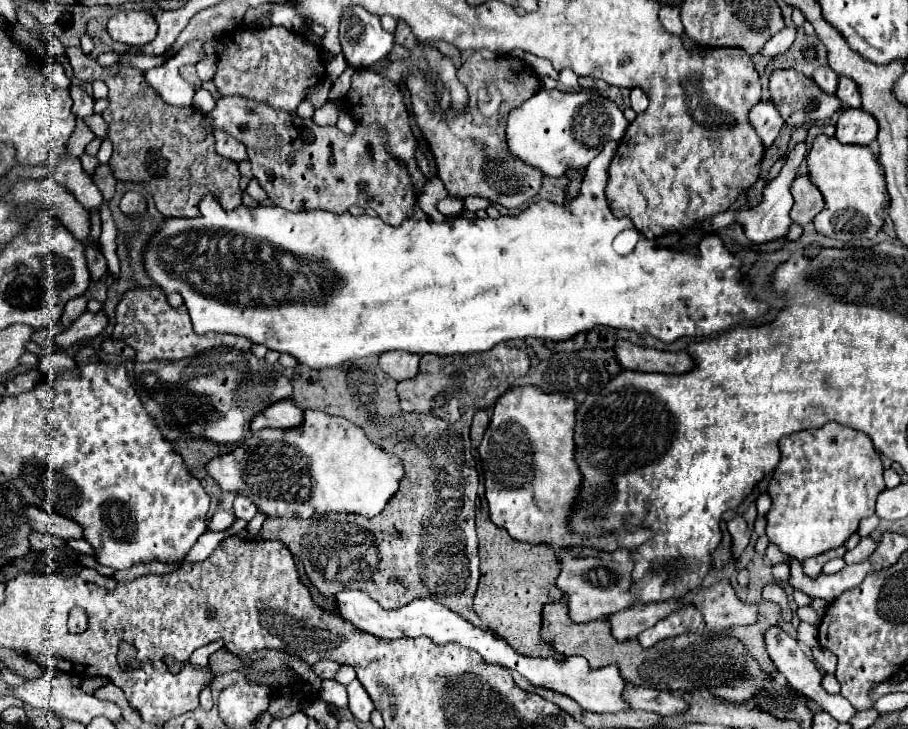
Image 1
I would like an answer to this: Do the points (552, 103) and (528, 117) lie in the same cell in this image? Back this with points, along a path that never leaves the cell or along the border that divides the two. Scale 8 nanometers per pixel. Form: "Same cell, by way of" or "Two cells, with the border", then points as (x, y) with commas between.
Same cell, by way of (540, 109)

